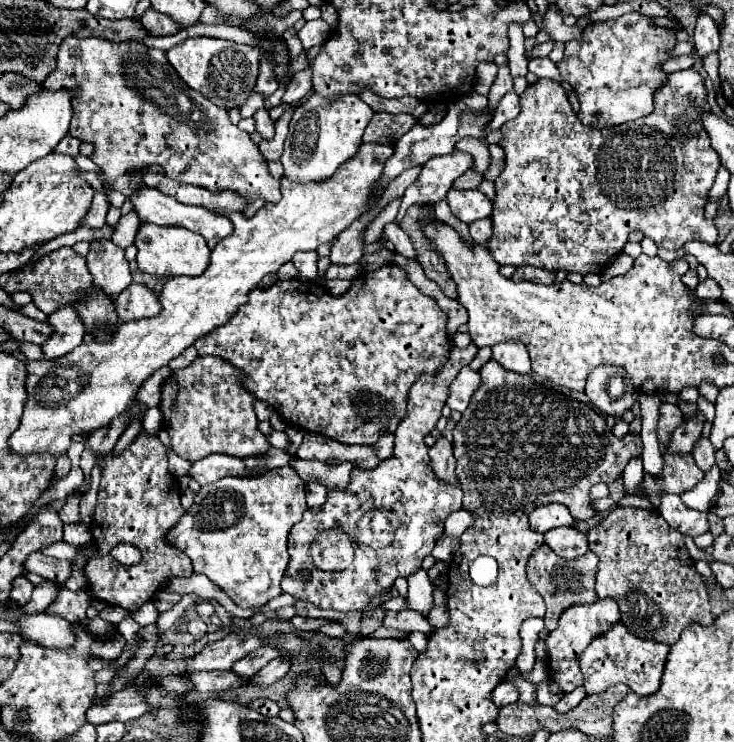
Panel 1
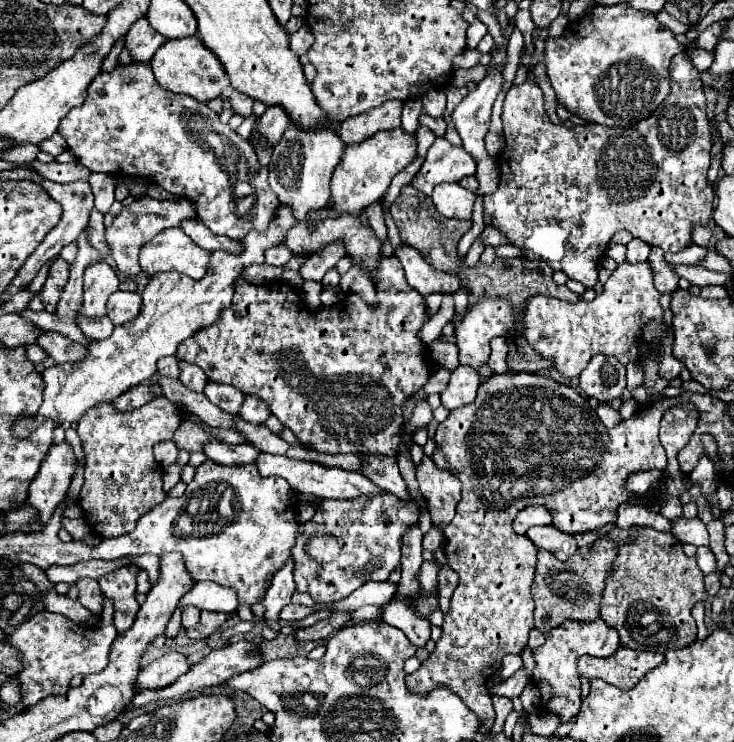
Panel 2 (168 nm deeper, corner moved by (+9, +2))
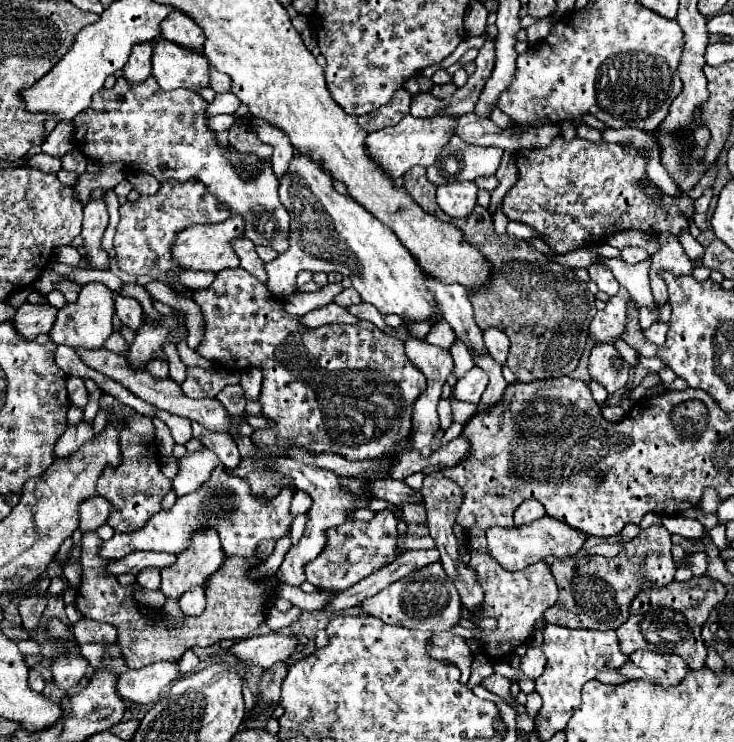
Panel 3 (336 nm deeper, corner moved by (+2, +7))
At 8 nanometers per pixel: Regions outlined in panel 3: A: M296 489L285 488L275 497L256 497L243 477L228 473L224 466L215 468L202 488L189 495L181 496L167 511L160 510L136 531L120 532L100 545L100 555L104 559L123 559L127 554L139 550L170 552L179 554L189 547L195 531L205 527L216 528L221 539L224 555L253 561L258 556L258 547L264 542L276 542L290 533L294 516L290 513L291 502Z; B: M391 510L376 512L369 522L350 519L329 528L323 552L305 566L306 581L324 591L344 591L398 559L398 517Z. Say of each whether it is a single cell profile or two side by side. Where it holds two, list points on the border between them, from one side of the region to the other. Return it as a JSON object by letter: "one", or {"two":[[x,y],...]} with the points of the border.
{"A":"one","B":"one"}

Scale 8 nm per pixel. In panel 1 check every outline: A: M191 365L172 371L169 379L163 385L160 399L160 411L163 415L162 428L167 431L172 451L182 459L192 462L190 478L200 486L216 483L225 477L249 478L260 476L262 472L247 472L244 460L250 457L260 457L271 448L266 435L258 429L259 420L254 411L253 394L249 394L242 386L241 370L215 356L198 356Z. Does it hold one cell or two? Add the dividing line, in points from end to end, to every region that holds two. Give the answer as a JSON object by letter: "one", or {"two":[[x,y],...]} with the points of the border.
{"A":{"two":[[244,459],[223,453],[213,453],[192,462]]}}

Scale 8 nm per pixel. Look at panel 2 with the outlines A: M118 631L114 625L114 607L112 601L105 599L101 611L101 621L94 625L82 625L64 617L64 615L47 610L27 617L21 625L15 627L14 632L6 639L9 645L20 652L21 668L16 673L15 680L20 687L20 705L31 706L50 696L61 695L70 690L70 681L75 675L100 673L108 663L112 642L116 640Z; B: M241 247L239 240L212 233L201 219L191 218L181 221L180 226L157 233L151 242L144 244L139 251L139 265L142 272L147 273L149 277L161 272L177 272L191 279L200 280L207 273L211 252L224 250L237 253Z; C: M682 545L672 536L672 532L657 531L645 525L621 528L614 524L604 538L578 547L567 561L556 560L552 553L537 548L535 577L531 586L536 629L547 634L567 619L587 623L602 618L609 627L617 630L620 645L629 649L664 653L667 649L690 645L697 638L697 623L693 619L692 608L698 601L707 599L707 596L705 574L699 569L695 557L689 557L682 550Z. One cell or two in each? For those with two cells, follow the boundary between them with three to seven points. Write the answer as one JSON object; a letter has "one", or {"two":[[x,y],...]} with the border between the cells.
{"A":"one","B":{"two":[[178,226],[201,248],[210,252]]},"C":{"two":[[602,539],[608,539],[616,546],[616,554],[604,580],[598,606],[600,617]]}}

